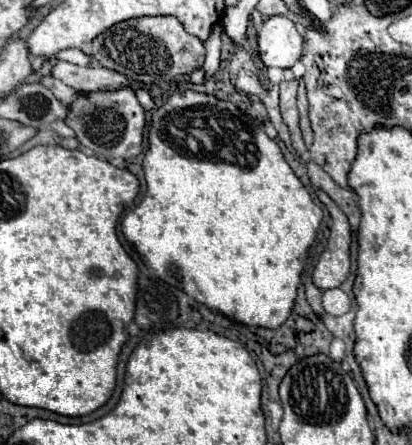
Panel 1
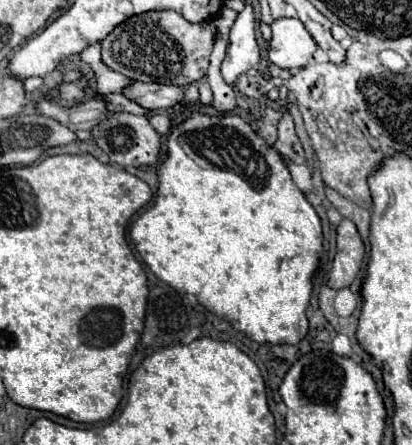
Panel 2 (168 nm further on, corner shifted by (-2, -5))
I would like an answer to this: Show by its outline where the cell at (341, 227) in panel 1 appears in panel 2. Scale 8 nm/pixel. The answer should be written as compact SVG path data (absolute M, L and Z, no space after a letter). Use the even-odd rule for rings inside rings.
M343 219L337 227L337 255L329 277L329 287L331 289L349 287L361 269L363 257L365 257L365 245L357 233L355 223Z

